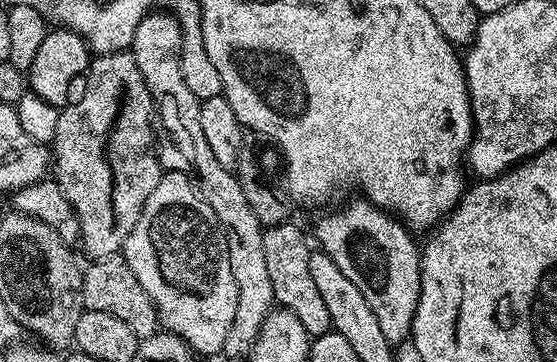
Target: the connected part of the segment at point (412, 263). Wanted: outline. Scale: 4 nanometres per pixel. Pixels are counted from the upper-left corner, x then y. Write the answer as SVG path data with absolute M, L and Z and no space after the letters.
M355 197L352 203L337 208L332 215L321 216L315 223L315 235L313 231L313 239L318 250L333 257L333 261L337 261L337 269L341 269L341 273L345 273L345 277L349 277L349 281L353 281L353 285L361 289L361 297L369 301L369 309L373 309L373 313L377 316L377 322L385 333L385 341L389 341L392 345L408 342L413 317L417 313L417 301L421 293L419 268L421 247L418 242L415 244L414 238L416 239L416 236L402 219L362 197Z

